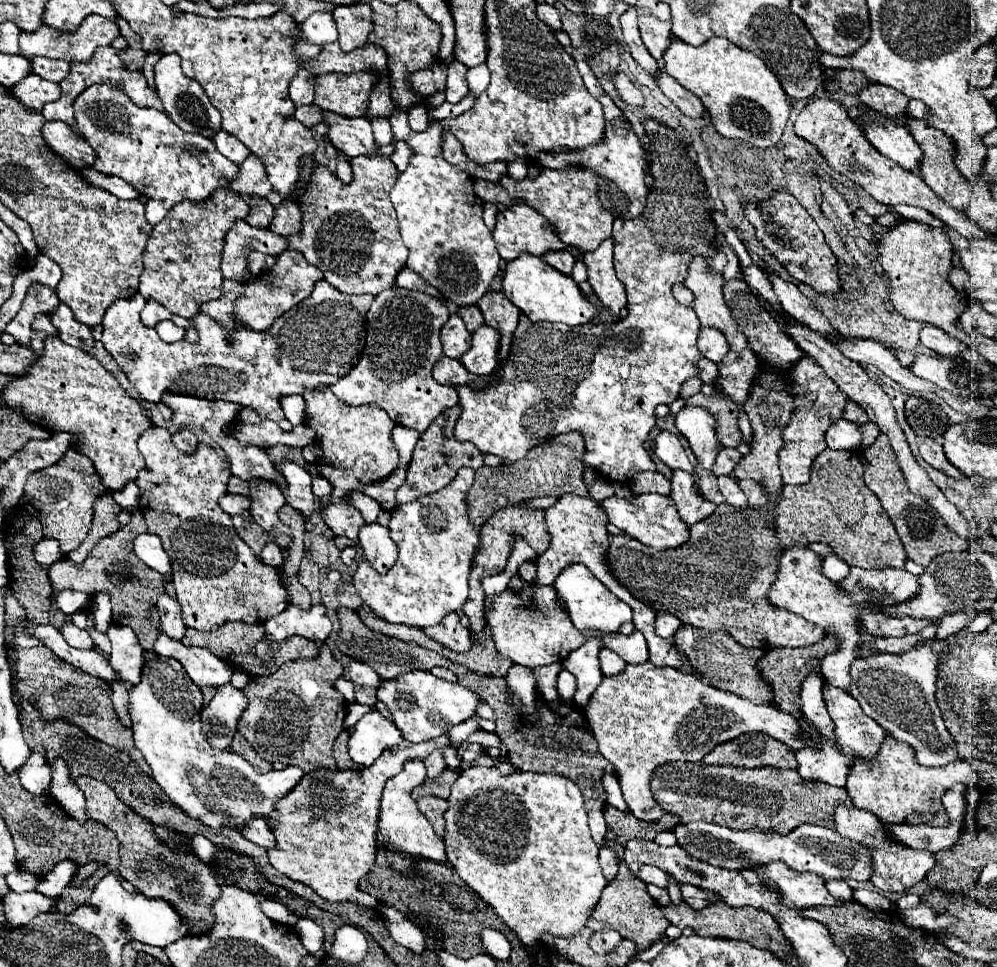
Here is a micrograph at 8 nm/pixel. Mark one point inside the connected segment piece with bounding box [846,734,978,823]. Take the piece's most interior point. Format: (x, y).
(894, 786)

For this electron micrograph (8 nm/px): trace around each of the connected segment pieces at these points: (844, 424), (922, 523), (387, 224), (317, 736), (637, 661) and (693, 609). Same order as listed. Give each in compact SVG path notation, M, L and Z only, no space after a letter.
M838 419L826 431L826 443L830 449L858 449L862 443L862 425Z
M880 433L876 437L876 441L862 449L860 451L860 461L862 461L862 467L864 467L864 481L868 485L868 489L880 499L882 507L886 509L888 517L892 519L902 543L904 543L904 549L906 549L906 555L918 563L918 565L928 565L932 557L940 555L940 553L946 553L946 551L966 551L968 549L968 541L958 537L956 533L952 533L944 521L940 519L938 513L932 511L932 507L918 495L910 493L910 489L906 487L906 481L902 477L902 471L898 467L898 461L896 461L896 455L888 443L888 437L884 433Z
M374 153L374 157L364 157L364 155L352 157L352 159L350 159L350 165L352 165L352 175L354 175L354 177L352 177L352 183L342 183L342 181L328 169L328 165L320 165L318 161L314 161L314 173L310 175L310 181L304 185L302 195L296 197L296 203L298 203L298 207L300 207L300 211L302 211L302 229L300 229L298 233L294 233L294 235L288 235L286 241L288 241L288 247L290 247L290 249L300 251L300 253L306 257L306 261L312 263L312 265L316 265L316 267L324 273L324 279L326 279L330 285L334 285L336 289L340 289L342 293L348 293L348 295L362 295L362 293L378 295L380 291L384 291L384 289L388 289L388 287L394 285L396 275L398 275L400 269L404 269L406 257L408 257L408 249L406 249L406 245L404 245L402 239L400 239L400 229L398 229L396 213L394 213L394 209L392 209L392 205L390 205L390 189L394 187L394 181L398 181L400 173L398 173L398 169L394 169L390 157L382 157L380 153Z
M322 643L318 645L318 657L314 657L314 661L298 659L278 667L272 675L250 675L248 685L242 689L248 697L248 707L238 719L238 731L254 751L270 763L296 765L306 773L316 767L336 769L332 743L342 731L346 703L334 691L334 681L342 673L342 663L336 661L326 643Z
M634 629L630 635L616 633L616 637L606 637L602 645L618 653L630 665L642 665L648 661L648 645L638 629Z
M720 505L712 517L706 517L702 523L690 527L688 543L676 549L650 549L640 545L628 533L610 535L610 547L606 553L610 573L644 605L650 605L654 611L668 611L676 615L682 623L692 627L702 627L708 631L722 629L734 637L744 647L758 649L776 649L776 647L808 647L822 641L824 631L816 625L810 625L806 619L770 605L766 593L776 579L776 557L778 541L774 537L774 515L764 509L732 509Z

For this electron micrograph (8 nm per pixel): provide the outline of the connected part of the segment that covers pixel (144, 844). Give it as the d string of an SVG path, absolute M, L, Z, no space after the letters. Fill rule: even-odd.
M78 777L76 783L86 795L88 817L110 827L120 839L122 879L130 881L146 897L160 897L170 901L170 905L174 905L178 913L190 921L190 933L206 931L214 923L210 907L220 897L220 885L210 867L202 863L194 853L190 853L186 845L180 845L180 849L170 849L164 841L158 841L158 837L154 837L154 825L144 817L138 817L130 805L122 805L122 801L118 801L116 793L106 787L106 783L92 777Z

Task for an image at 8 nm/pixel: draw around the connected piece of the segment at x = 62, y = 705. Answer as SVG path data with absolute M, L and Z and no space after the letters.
M12 647L6 651L6 655L14 655L16 659L14 661L16 679L12 683L14 695L18 695L22 701L32 699L32 705L40 709L44 721L64 719L74 725L80 725L80 729L90 737L110 747L116 747L118 751L126 751L144 771L150 771L142 753L134 747L132 729L124 727L114 713L110 699L112 689L110 685L106 685L106 681L102 681L100 677L90 677L88 673L82 673L82 669L74 669L72 665L66 665L66 661L58 659L46 647L32 647L32 649Z

